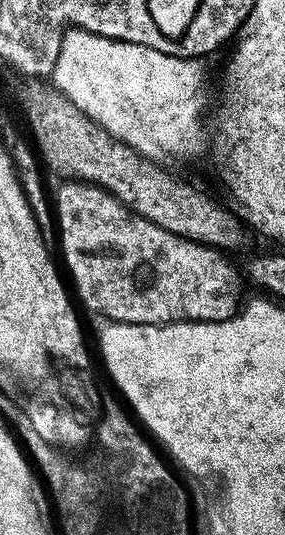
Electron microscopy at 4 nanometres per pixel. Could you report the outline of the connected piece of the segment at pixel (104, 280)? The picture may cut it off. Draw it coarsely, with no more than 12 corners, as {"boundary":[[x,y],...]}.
{"boundary":[[135,211],[123,252],[103,232],[57,244],[108,321],[211,323],[238,311],[220,249]]}

